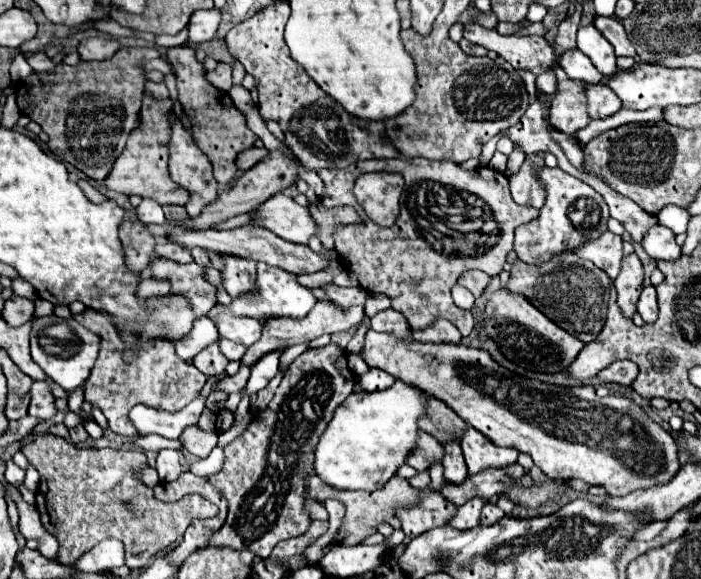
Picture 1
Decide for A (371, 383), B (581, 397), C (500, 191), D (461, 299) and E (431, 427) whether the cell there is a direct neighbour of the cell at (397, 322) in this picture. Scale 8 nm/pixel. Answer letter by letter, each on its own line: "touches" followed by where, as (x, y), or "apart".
A: apart
B: touches (391, 334)
C: touches (403, 315)
D: apart
E: apart

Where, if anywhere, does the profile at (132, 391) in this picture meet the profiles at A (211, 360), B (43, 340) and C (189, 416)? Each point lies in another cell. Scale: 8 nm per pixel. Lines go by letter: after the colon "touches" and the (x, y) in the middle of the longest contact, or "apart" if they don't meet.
A: touches (200, 370)
B: touches (98, 349)
C: touches (154, 408)

